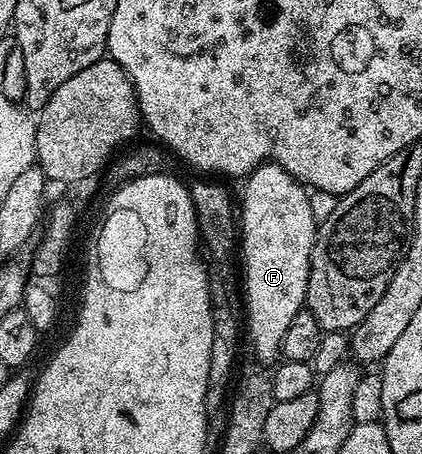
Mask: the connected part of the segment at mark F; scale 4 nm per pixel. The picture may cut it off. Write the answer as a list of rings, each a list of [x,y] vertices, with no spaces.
[[[263,163],[246,176],[241,213],[241,291],[247,294],[245,331],[251,334],[251,347],[259,359],[278,360],[285,329],[298,311],[304,310],[311,268],[311,250],[315,244],[317,216],[308,188],[296,181],[281,165]]]

